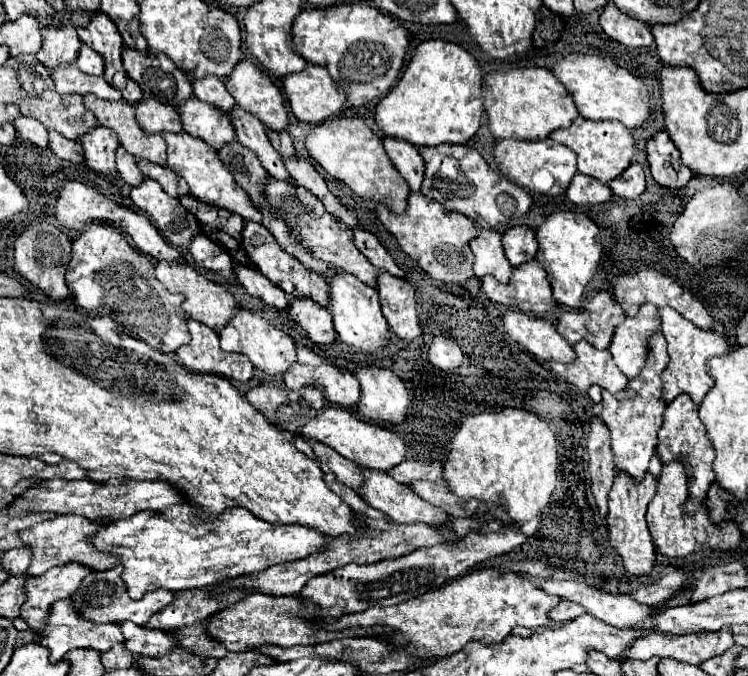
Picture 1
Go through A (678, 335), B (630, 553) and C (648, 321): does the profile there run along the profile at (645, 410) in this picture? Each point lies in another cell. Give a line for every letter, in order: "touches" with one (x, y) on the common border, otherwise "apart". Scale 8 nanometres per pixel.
A: touches (666, 367)
B: touches (632, 477)
C: touches (648, 355)

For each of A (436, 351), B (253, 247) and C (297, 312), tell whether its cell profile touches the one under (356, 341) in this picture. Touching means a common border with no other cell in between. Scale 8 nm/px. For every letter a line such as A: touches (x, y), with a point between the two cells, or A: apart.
A: apart
B: touches (329, 293)
C: touches (332, 322)

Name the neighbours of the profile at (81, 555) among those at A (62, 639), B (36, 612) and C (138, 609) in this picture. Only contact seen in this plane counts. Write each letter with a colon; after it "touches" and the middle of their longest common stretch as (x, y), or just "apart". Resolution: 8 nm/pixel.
A: apart
B: touches (60, 565)
C: touches (104, 569)

